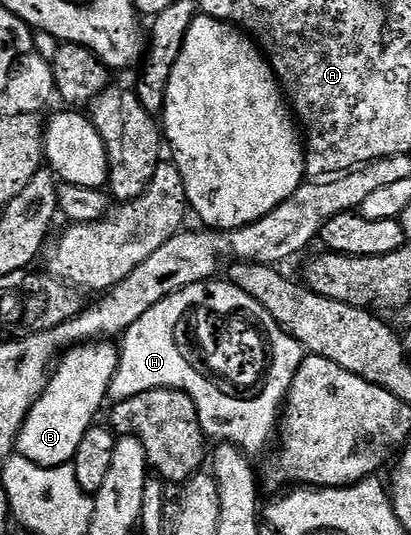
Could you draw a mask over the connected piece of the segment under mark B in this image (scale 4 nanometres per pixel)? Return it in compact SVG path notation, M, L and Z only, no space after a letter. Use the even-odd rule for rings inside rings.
M83 342L67 347L61 353L56 367L47 379L46 389L39 394L37 402L34 403L22 424L16 445L17 455L28 458L28 462L36 462L36 466L44 466L45 468L55 468L73 461L76 449L80 447L84 434L89 428L95 427L97 420L94 419L97 418L102 403L110 396L110 383L118 369L119 353L119 349L115 345L113 348L110 344L113 343Z

